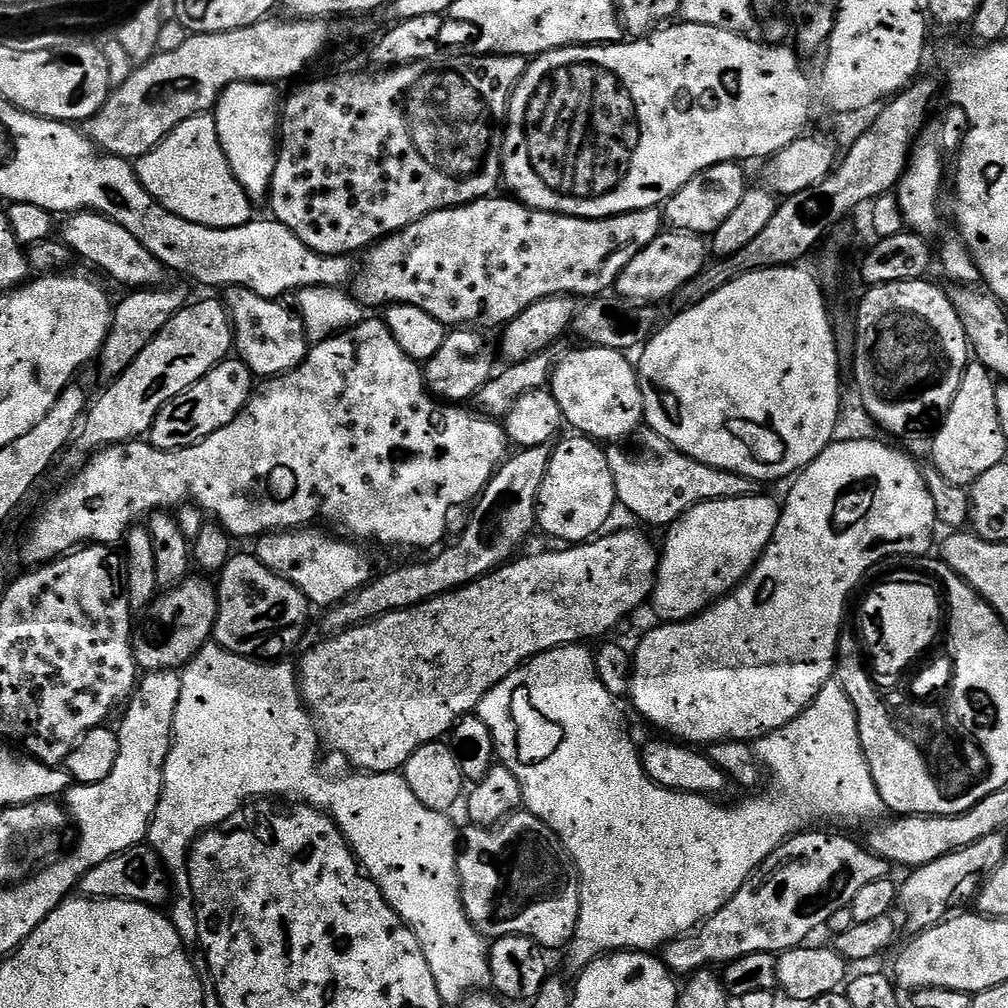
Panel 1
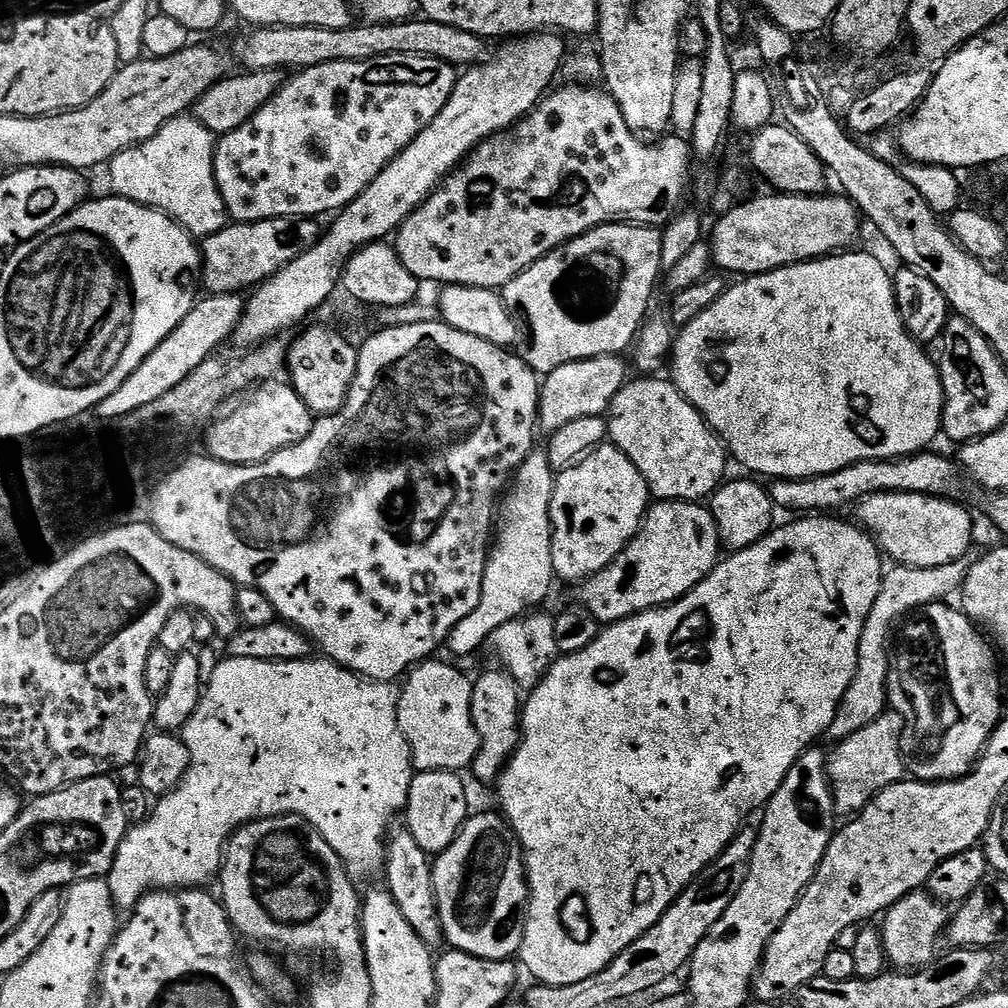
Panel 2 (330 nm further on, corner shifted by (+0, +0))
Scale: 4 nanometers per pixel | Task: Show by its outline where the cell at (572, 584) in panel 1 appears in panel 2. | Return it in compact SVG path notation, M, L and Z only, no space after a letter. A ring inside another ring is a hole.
M683 500L656 502L649 507L640 532L622 550L622 554L618 554L616 561L579 585L579 603L601 625L617 624L620 620L648 612L651 608L663 608L680 600L710 575L721 556L722 545L716 523L711 511L703 503Z

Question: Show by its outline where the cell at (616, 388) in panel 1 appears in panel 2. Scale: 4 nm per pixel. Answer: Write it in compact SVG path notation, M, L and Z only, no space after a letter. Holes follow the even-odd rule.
M660 378L629 379L624 387L616 391L612 403L608 405L606 419L611 443L642 474L648 484L648 491L657 501L683 500L685 502L704 502L712 493L725 483L724 471L730 465L730 456L724 447L723 440L713 432L711 426L702 418L699 410L682 395L671 379Z

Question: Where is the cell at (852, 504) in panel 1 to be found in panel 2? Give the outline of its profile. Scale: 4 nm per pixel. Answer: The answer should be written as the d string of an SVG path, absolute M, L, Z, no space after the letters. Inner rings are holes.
M808 514L803 518L793 519L796 520L793 524L784 524L781 528L780 525L773 527L772 531L767 532L754 546L744 548L740 552L732 552L725 555L717 563L716 567L712 569L710 575L701 584L689 590L680 600L675 600L675 602L663 608L651 608L648 612L620 620L617 624L609 624L584 650L561 655L555 659L544 677L527 693L526 699L522 704L522 719L520 721L522 739L520 747L512 755L508 765L504 767L504 773L498 781L498 789L500 788L501 806L499 805L499 807L502 809L502 815L512 825L516 839L520 841L520 847L524 849L524 871L528 873L530 899L528 901L528 917L524 923L524 937L518 953L518 960L521 965L524 963L528 967L529 974L534 978L533 981L548 984L552 988L554 986L574 986L574 982L582 982L582 978L590 978L594 974L601 972L611 960L618 958L618 954L622 954L622 950L626 950L626 946L630 946L640 936L646 935L650 930L650 926L654 926L654 922L658 922L658 918L662 918L662 914L666 914L669 906L684 893L686 886L690 886L697 878L693 872L688 872L684 876L668 878L668 876L664 876L662 870L697 868L701 871L708 867L709 864L714 863L726 850L728 843L732 841L730 834L737 834L737 832L741 831L746 824L744 819L751 812L757 811L756 813L759 813L767 805L769 798L783 786L786 774L790 774L790 770L798 757L813 747L819 741L816 740L819 736L823 737L827 733L829 726L834 722L838 706L842 702L842 698L846 694L846 690L856 673L856 667L858 666L858 642L862 634L862 626L870 614L870 606L874 606L874 598L878 598L880 581L886 571L886 564L882 559L879 546L860 527L859 523L851 522L852 524L847 524L844 520L832 519L836 518L828 514Z

